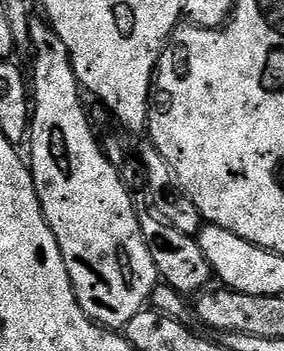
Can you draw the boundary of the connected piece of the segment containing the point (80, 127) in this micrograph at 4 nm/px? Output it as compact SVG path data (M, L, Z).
M32 21L28 25L28 43L33 55L32 71L30 70L30 170L34 177L34 189L38 193L42 213L58 241L58 249L62 249L62 261L66 261L78 305L101 327L123 329L130 317L145 310L158 286L154 257L150 257L150 249L146 249L146 241L140 228L140 215L123 177L120 176L121 168L108 160L101 140L96 140L96 135L92 132L92 123L84 112L83 101L80 100L82 88L74 73L70 53L66 45L62 45L62 37L54 33L52 26L46 21L39 22Z

